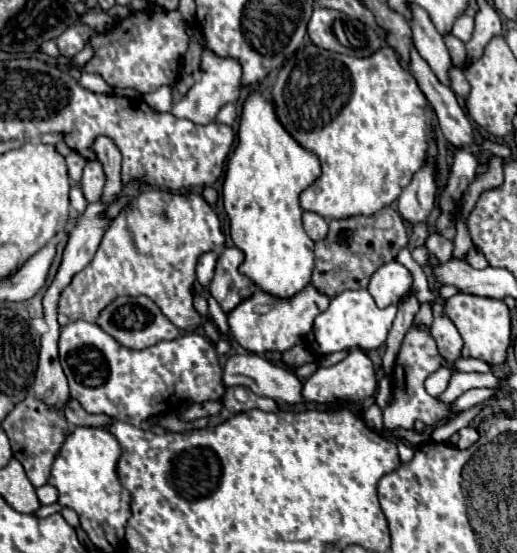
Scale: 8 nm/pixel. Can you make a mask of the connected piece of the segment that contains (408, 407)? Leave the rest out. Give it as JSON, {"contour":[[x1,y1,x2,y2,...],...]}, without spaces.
{"contour":[[410,327,402,341,400,355,394,365,392,373,392,387,394,387,394,399,388,403,384,409,384,431,394,431,394,429,414,429,414,421,420,419,426,425,436,425,450,415,450,407,444,403,438,403,434,397,430,397,424,391,424,381,428,375,432,375,438,367,444,365,444,359,438,355,436,341,430,335,430,331]]}

